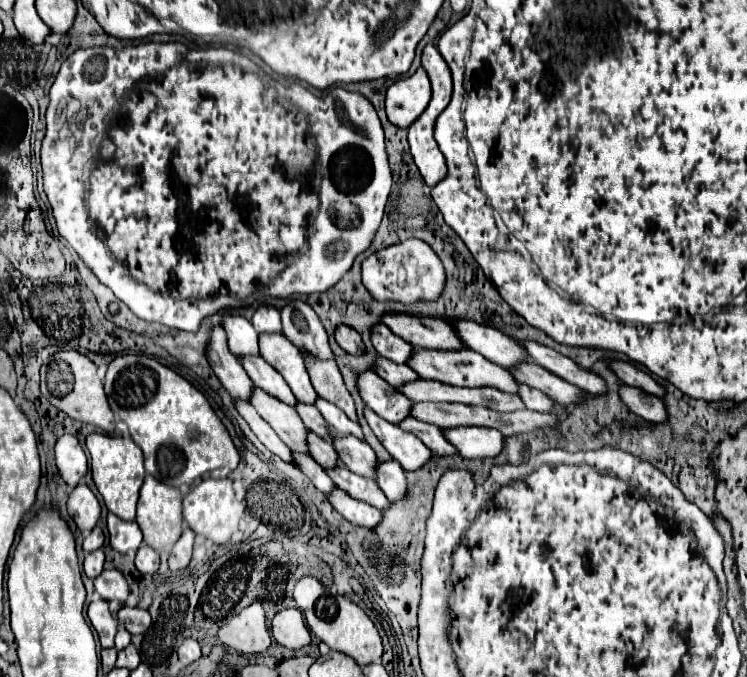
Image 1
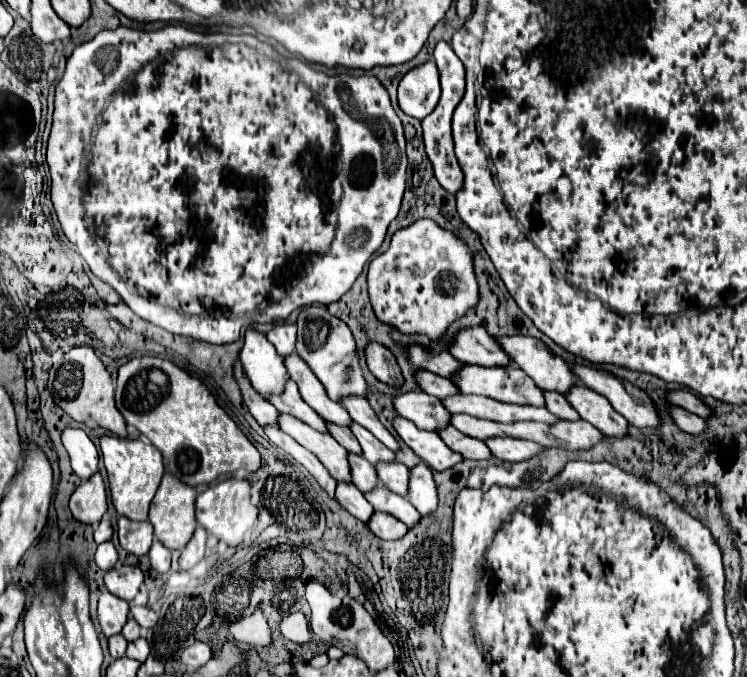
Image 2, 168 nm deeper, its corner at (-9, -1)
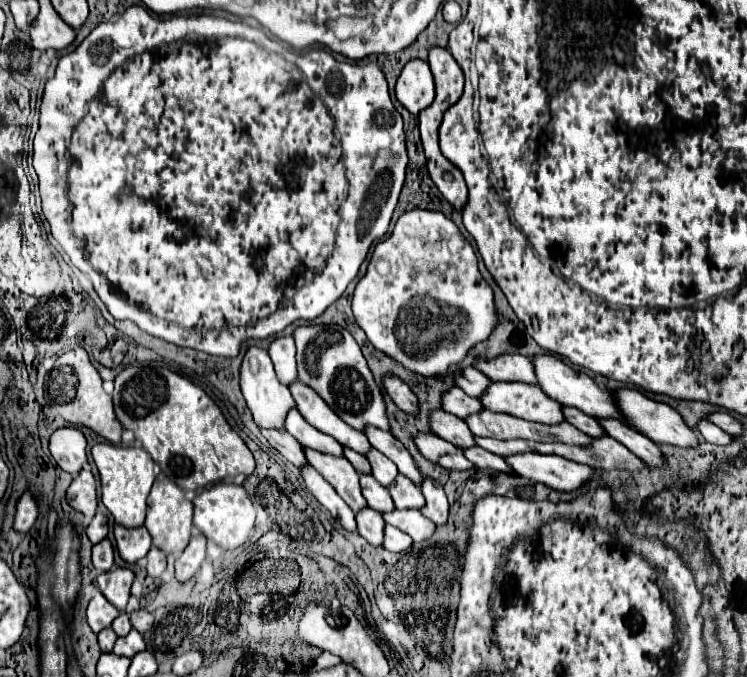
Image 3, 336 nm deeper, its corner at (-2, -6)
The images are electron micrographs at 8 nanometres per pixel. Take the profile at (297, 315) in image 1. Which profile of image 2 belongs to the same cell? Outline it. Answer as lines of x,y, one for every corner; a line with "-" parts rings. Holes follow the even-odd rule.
306,307
298,315
298,343
296,343
296,353
306,361
306,365
314,371
314,375
320,379
324,385
328,397
336,403
340,403
342,397
368,397
368,385
360,367
358,359
358,349
354,335
350,327
330,315
324,307

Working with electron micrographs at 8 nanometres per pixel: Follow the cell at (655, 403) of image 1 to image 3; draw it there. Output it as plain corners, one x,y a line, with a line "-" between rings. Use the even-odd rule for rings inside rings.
709,420
697,422
697,432
709,444
729,444
731,442
731,436
727,432
723,432
721,428
717,428
715,424
711,424

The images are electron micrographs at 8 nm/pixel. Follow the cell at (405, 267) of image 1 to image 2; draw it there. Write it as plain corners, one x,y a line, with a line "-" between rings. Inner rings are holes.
418,219
412,225
398,229
392,235
390,247
370,261
368,295
378,321
398,329
404,335
418,333
426,335
432,341
442,339
456,319
462,319
470,307
478,305
480,293
474,273
472,249
466,245
464,239
460,239
452,231
442,229
432,219

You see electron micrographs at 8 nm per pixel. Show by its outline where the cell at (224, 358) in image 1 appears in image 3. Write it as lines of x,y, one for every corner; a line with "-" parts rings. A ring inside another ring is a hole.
261,430
263,436
267,438
267,442
279,452
283,454
289,462
293,462
295,466
305,464
305,456
301,450
301,444
287,432
287,430

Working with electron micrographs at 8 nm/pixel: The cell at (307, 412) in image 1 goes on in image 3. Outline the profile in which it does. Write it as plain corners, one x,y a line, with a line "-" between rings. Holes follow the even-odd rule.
343,448
343,454
355,466
357,472
363,472
363,474
371,472
371,466
369,466
369,462
367,462
367,458
363,454
357,454
355,450
349,450
349,448

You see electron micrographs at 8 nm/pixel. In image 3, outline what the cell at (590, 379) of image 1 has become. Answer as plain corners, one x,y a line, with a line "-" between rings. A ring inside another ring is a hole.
635,388
615,390
613,396
617,398
617,406
621,406
621,414
625,414
625,418
629,418
629,426
633,430
639,430
641,434
645,434
653,442
657,442
657,444
673,444
673,446
683,446
683,448
685,446
697,446
701,442
697,432
693,428
687,428
685,422
679,416
679,412
675,408
671,408
669,404
655,402
655,400
647,398
645,394
641,394

